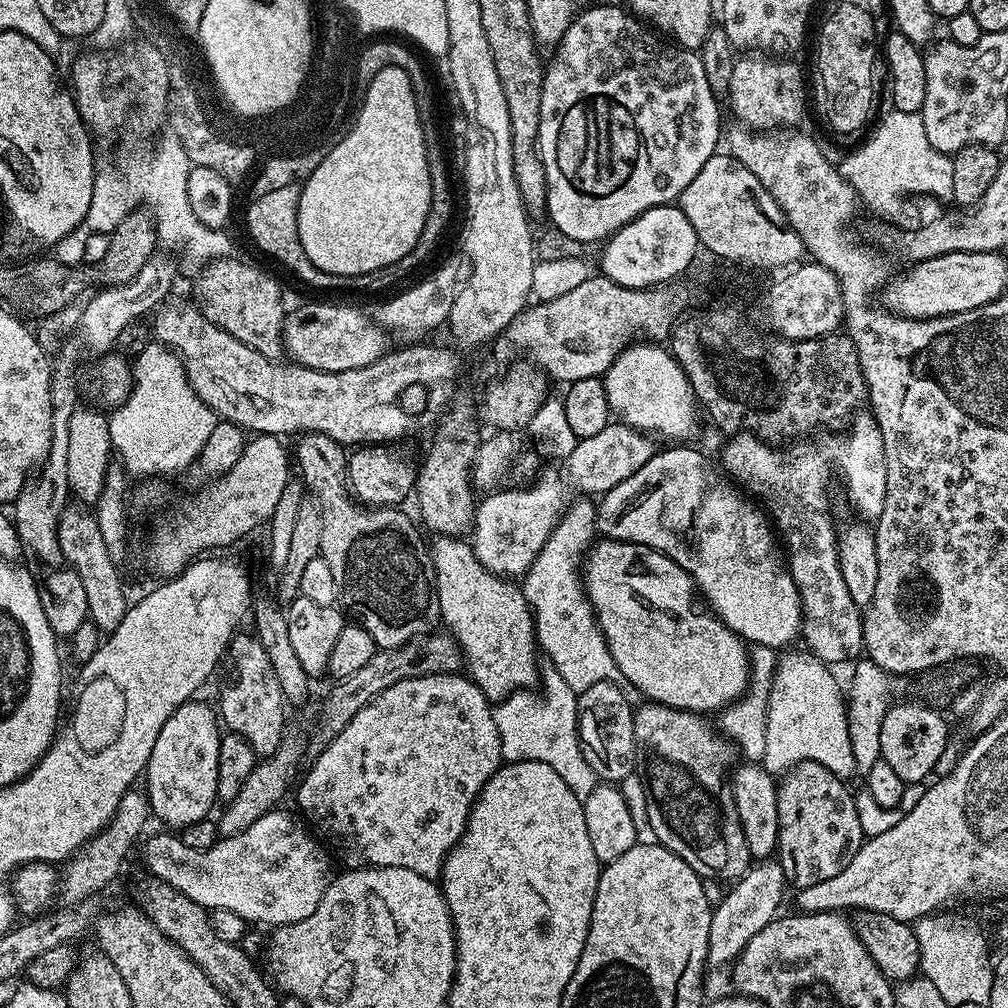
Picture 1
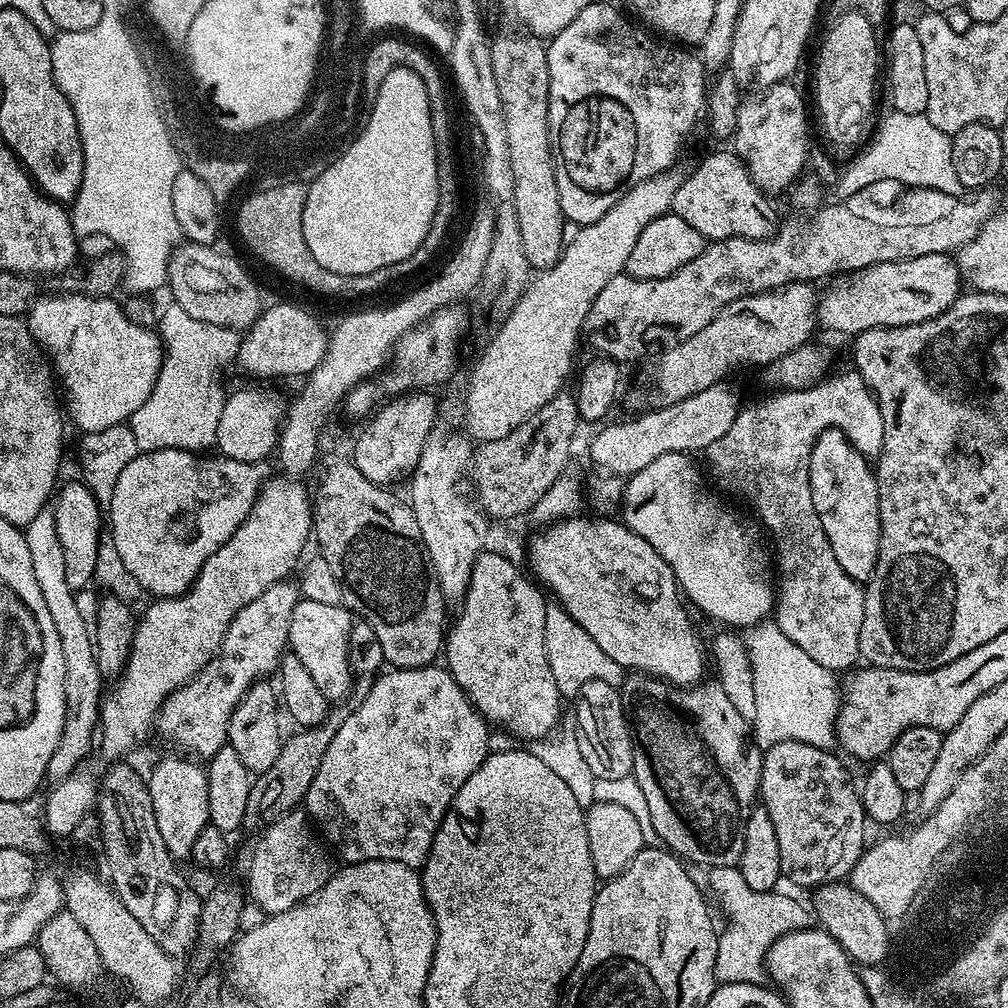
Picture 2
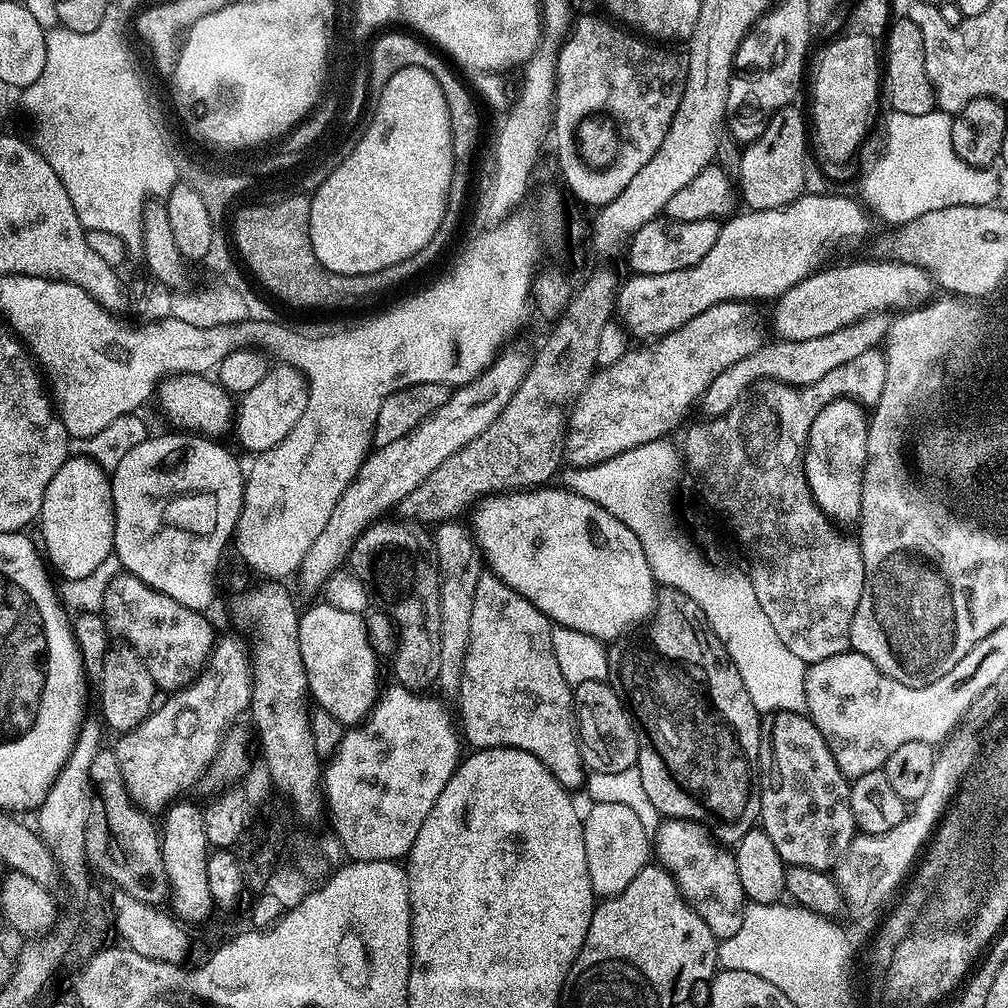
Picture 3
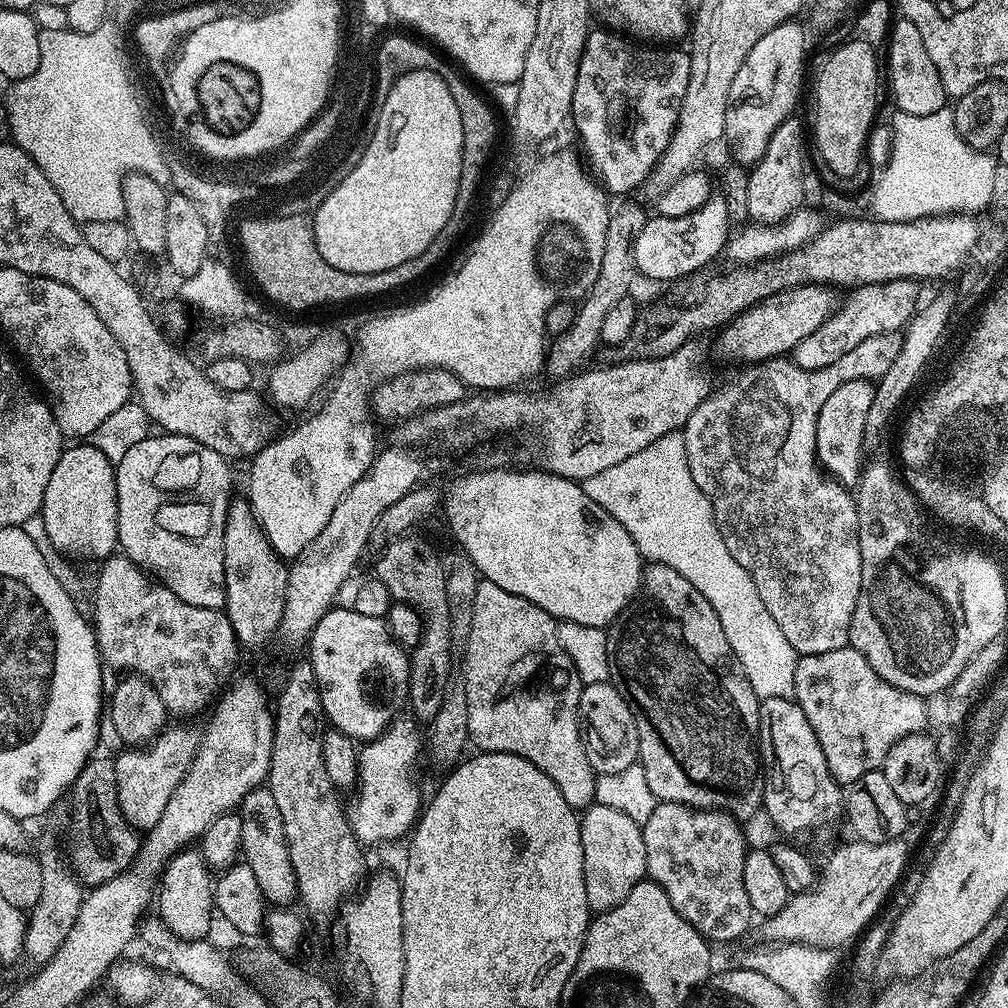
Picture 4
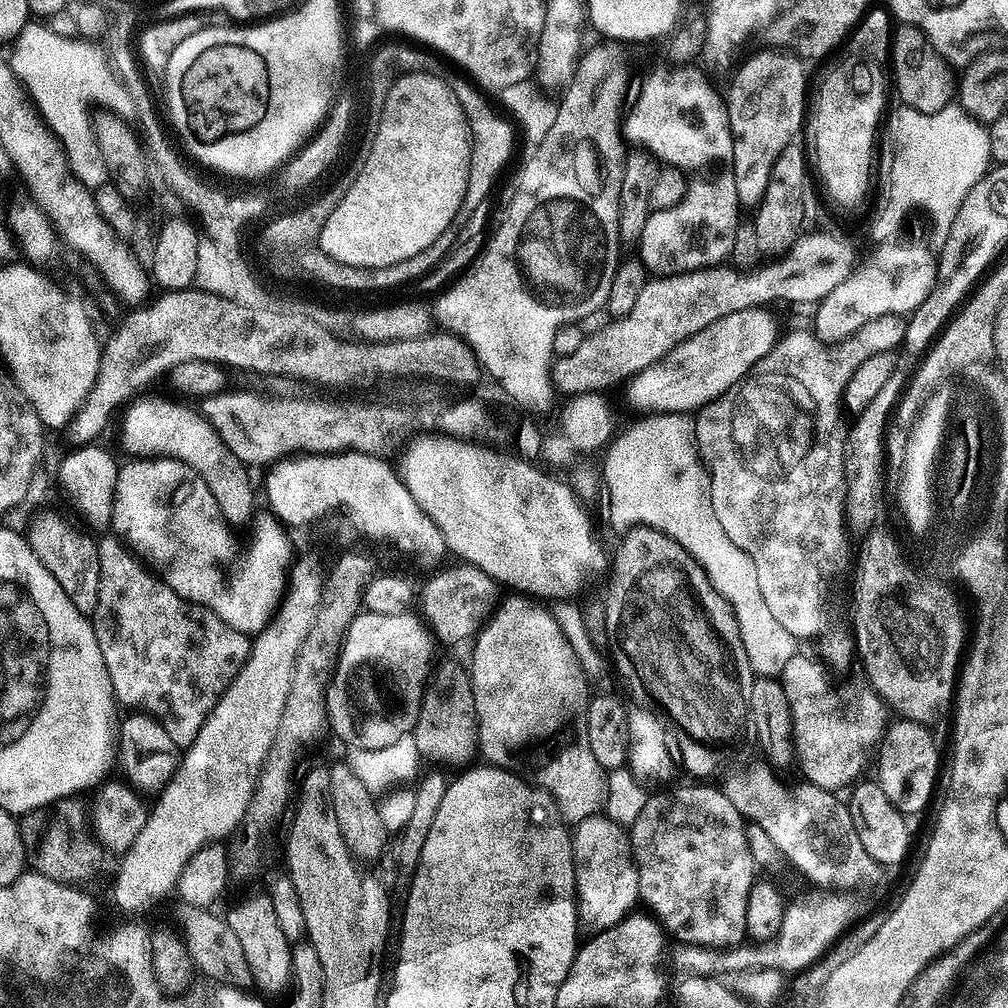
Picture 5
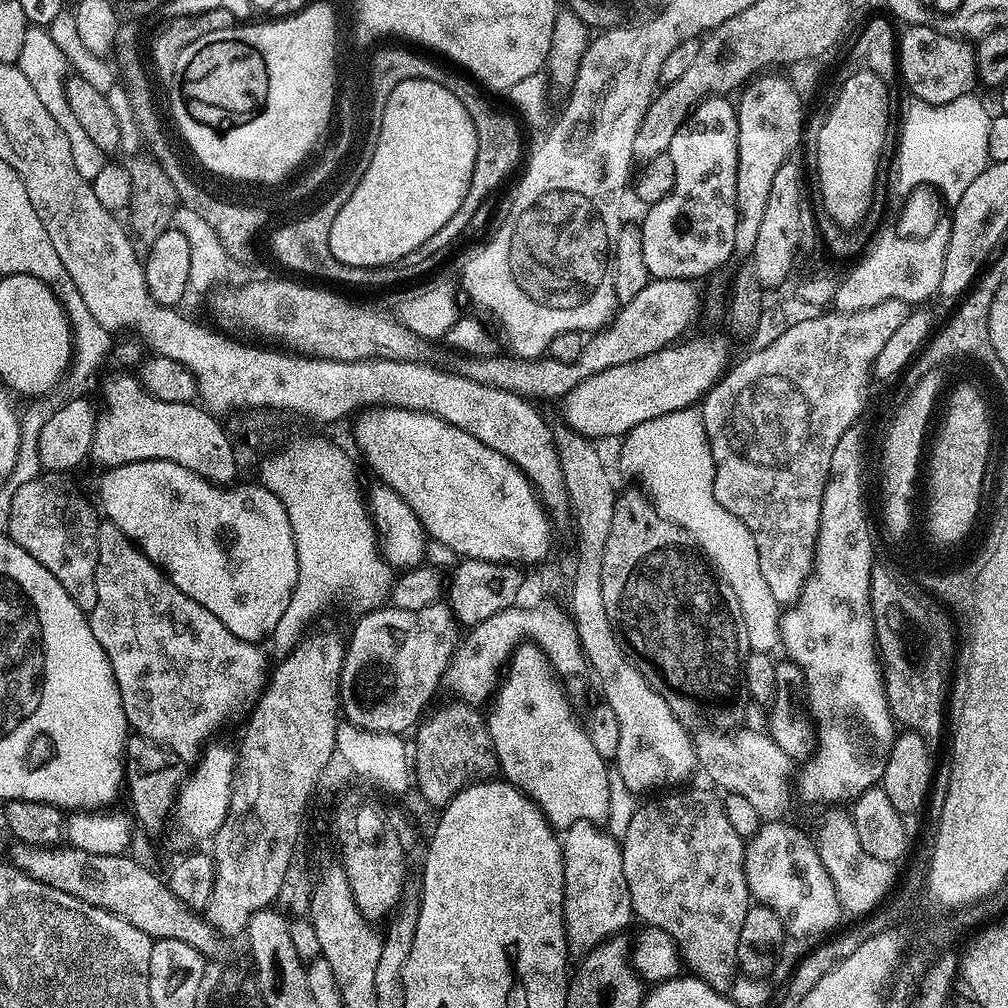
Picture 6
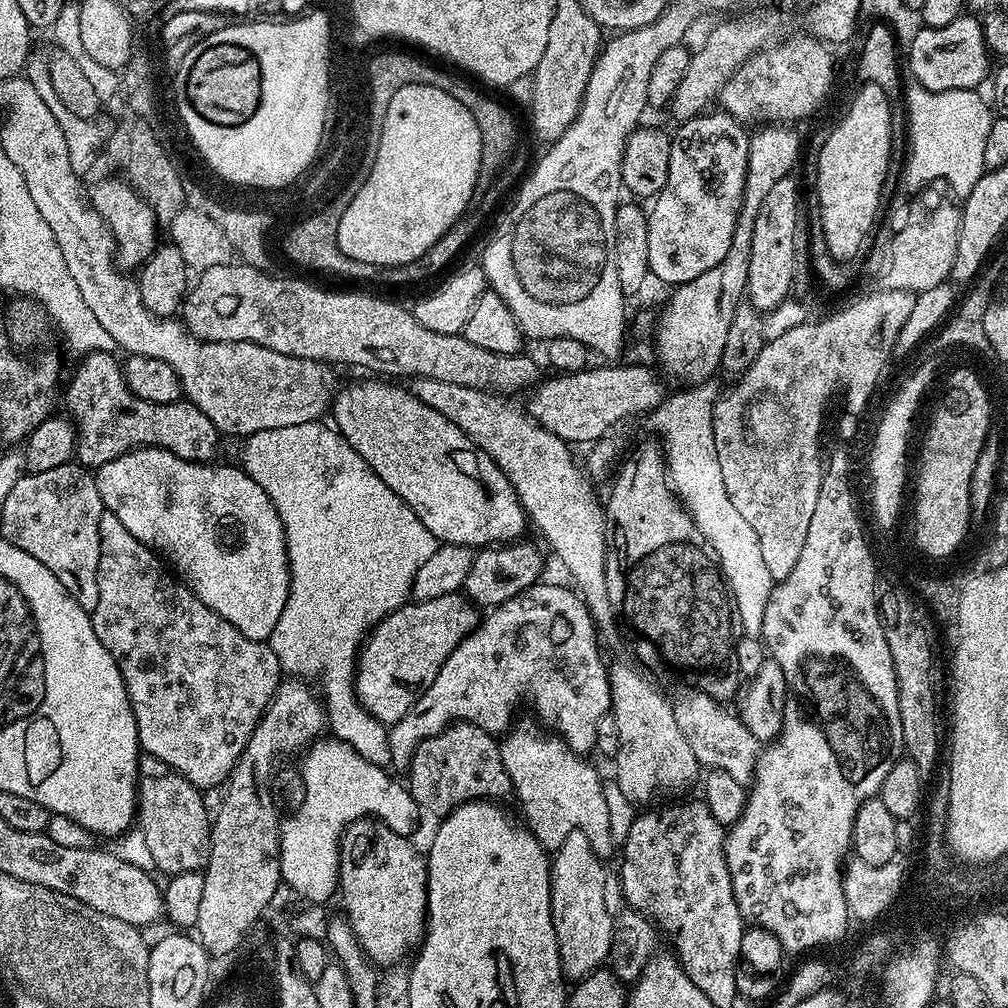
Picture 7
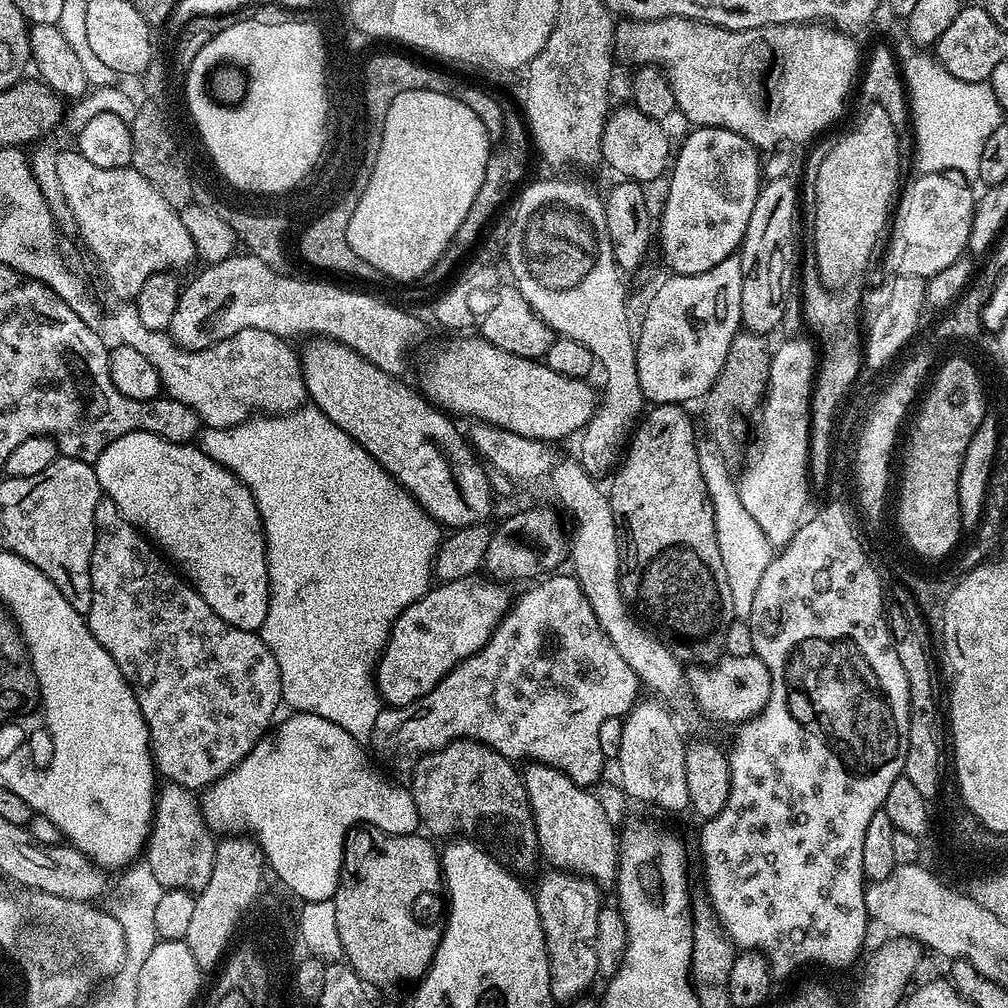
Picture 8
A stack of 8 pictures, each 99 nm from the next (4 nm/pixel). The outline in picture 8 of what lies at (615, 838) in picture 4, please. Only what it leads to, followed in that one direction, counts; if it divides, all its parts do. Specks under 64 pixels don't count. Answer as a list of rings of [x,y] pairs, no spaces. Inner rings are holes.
[[[563,870],[549,871],[549,876],[535,889],[536,905],[544,931],[544,949],[548,951],[550,990],[553,1001],[571,1002],[592,984],[596,976],[598,916],[602,907],[601,889],[587,876]]]

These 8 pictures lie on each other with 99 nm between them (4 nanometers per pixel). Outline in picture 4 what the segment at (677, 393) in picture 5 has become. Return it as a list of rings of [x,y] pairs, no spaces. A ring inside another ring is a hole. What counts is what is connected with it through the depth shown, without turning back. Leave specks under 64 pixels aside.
[[[803,284],[758,301],[753,308],[735,316],[729,324],[719,329],[721,354],[728,360],[745,360],[748,366],[787,357],[798,342],[802,342],[802,338],[810,338],[810,334],[814,334],[822,322],[833,316],[838,307],[835,294],[825,284]]]

